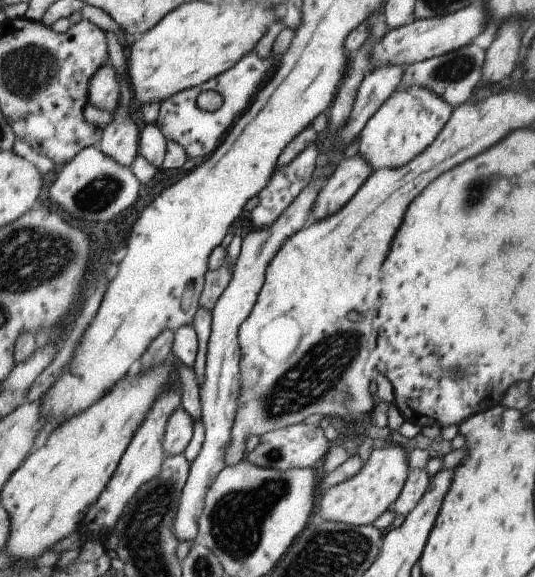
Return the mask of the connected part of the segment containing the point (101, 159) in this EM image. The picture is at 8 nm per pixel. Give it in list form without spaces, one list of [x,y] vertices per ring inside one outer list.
[[[90,146],[70,160],[50,185],[48,197],[52,205],[64,208],[76,219],[86,221],[110,221],[122,211],[130,209],[142,191],[139,177],[130,166],[118,163],[112,156],[106,155],[100,146]]]

